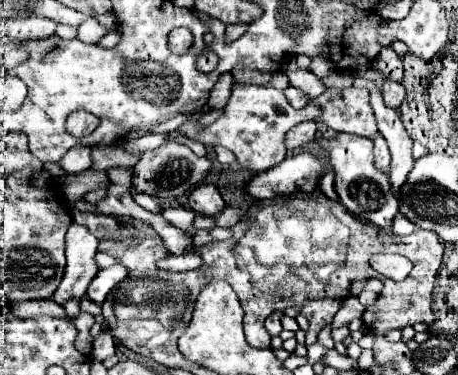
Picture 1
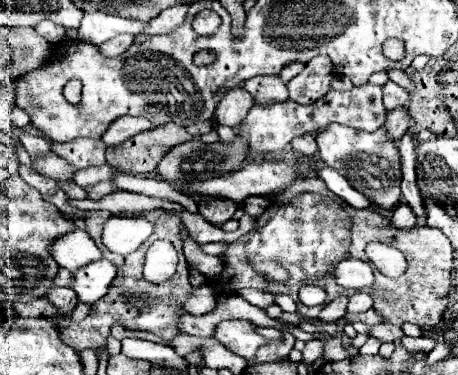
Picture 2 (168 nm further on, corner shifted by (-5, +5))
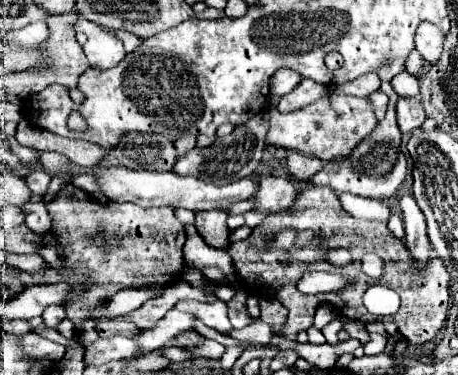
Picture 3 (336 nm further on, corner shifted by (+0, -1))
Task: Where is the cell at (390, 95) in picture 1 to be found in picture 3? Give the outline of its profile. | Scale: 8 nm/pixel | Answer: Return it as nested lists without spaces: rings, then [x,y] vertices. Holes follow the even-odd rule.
[[[377,90],[377,92],[369,94],[369,96],[367,96],[367,100],[369,100],[369,102],[371,102],[371,106],[373,106],[375,118],[377,118],[377,120],[383,120],[383,116],[385,116],[385,112],[387,112],[387,102],[389,102],[387,94],[383,94],[381,90]]]

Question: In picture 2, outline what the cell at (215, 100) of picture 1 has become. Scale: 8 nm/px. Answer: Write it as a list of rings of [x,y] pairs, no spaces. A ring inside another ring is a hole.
[[[232,88],[232,90],[224,92],[222,100],[218,102],[218,106],[214,110],[214,118],[218,124],[234,128],[236,124],[240,124],[240,120],[244,120],[252,102],[254,102],[254,98],[250,92],[246,92],[244,88]]]

